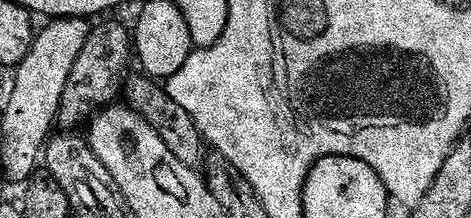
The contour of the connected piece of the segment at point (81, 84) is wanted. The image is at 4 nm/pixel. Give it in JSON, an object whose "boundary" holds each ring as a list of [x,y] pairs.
{"boundary":[[[104,19],[99,22],[100,26],[93,28],[86,39],[86,47],[82,47],[82,55],[78,55],[78,60],[74,63],[74,71],[70,71],[70,79],[66,83],[66,91],[62,91],[62,99],[60,100],[60,116],[58,125],[61,130],[72,131],[89,120],[93,111],[99,110],[101,107],[107,107],[121,100],[125,84],[130,76],[128,70],[128,60],[131,62],[134,57],[134,37],[128,29],[120,21],[108,21],[112,19]]]}

